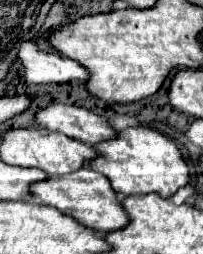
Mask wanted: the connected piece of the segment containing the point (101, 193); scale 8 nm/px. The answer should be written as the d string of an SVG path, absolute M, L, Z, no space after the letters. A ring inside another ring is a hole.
M87 166L79 168L77 172L65 174L65 176L55 176L55 178L35 182L29 190L31 190L31 196L35 196L41 204L57 208L59 212L75 218L79 224L83 224L87 228L93 228L100 234L123 228L129 220L121 202L117 200L117 194L111 188L107 176L103 176L99 172L93 172Z

